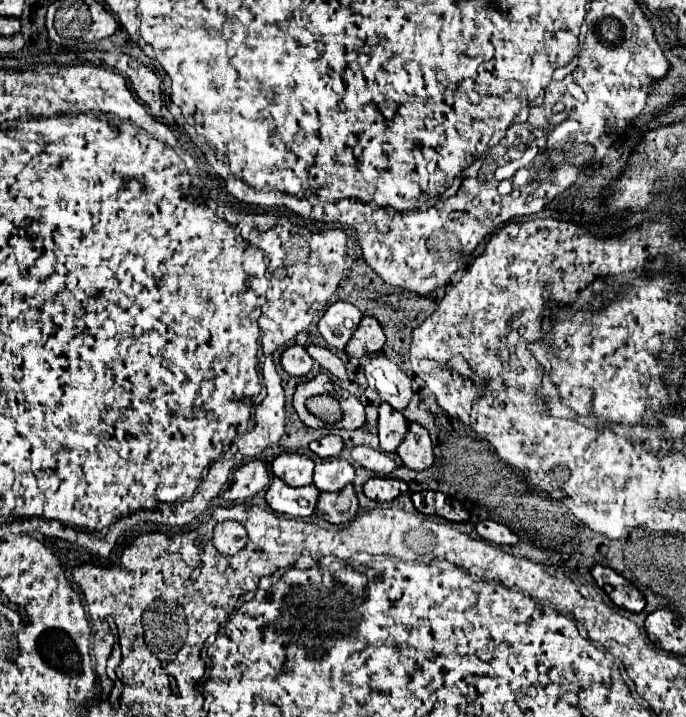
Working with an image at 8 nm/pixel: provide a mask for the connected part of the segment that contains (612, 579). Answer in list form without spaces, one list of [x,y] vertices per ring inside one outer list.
[[[594,566],[592,576],[594,576],[596,584],[610,596],[610,600],[616,606],[626,608],[630,612],[642,612],[644,610],[644,606],[646,606],[644,596],[622,574],[618,574],[606,566]]]

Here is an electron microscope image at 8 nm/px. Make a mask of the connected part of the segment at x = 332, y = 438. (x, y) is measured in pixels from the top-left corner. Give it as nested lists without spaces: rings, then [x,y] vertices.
[[[328,434],[316,442],[310,442],[310,450],[320,458],[334,458],[342,452],[342,448],[344,448],[344,442],[336,434]]]

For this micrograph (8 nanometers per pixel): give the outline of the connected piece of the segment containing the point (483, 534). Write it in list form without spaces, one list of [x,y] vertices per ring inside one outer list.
[[[482,520],[476,524],[476,532],[480,538],[484,538],[486,542],[492,544],[516,544],[518,536],[504,524],[498,524],[494,520]]]

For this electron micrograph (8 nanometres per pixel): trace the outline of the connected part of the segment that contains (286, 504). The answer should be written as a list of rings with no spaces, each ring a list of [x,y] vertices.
[[[272,478],[266,490],[266,502],[278,514],[286,514],[294,518],[308,518],[316,510],[318,494],[320,490],[312,484],[302,486],[302,488],[292,488],[292,486],[286,486],[286,482],[282,482],[280,478]]]

